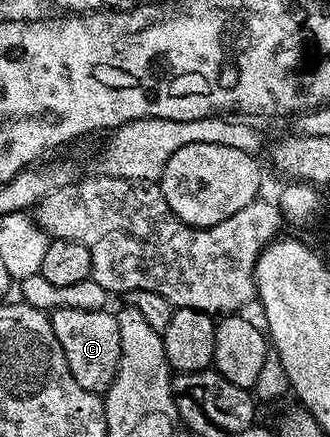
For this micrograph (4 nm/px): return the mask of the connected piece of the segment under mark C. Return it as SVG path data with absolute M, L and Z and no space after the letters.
M55 307L49 313L50 325L56 334L56 342L60 342L60 350L64 350L64 358L68 358L68 370L72 370L72 378L84 386L84 390L105 394L112 386L118 373L120 362L120 326L117 315L113 311L100 308L60 308Z

